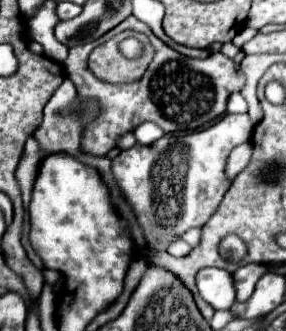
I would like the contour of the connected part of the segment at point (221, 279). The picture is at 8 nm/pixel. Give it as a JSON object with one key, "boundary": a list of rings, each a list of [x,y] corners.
{"boundary":[[[201,268],[197,272],[197,288],[201,298],[215,310],[229,310],[235,302],[233,278],[221,268]]]}

